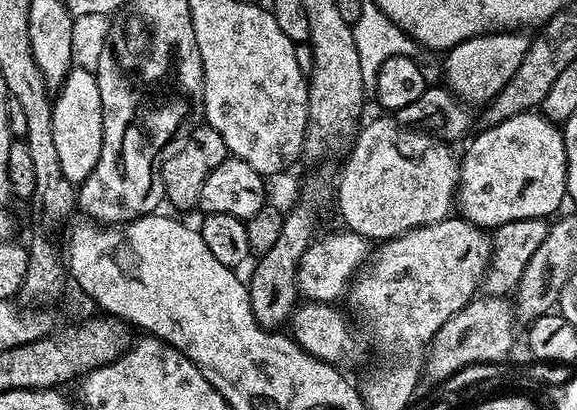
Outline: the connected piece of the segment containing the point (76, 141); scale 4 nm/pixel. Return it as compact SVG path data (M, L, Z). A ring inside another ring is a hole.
M76 66L70 70L53 99L53 132L63 177L75 185L84 183L103 149L103 101L99 101L96 74Z

